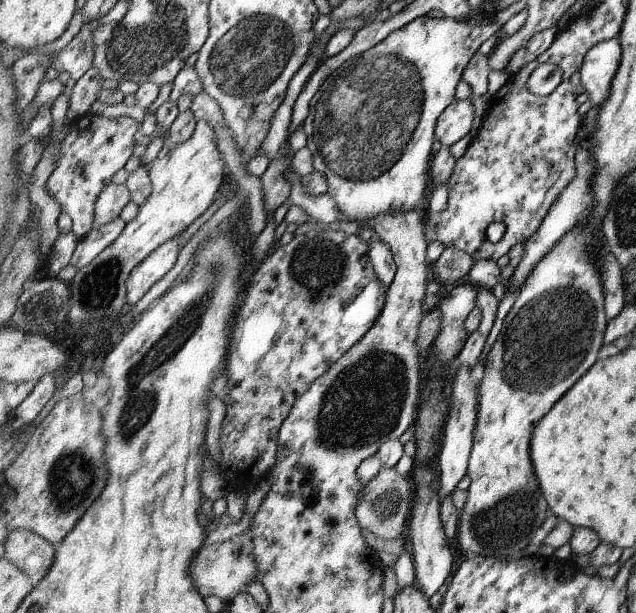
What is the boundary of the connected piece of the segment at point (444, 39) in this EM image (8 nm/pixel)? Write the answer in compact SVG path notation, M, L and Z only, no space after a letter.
M420 16L407 23L404 27L393 31L386 39L373 45L359 56L348 59L344 65L338 67L336 73L332 74L325 84L318 89L316 95L310 101L308 107L308 117L304 119L302 129L308 137L306 146L313 152L313 167L315 170L322 172L327 177L327 193L332 194L341 207L342 213L349 220L361 222L367 225L365 221L373 218L375 215L386 212L410 212L414 210L422 211L424 205L424 195L426 195L426 185L428 185L428 163L430 163L430 155L432 155L432 145L434 145L434 123L436 119L440 119L440 113L454 101L454 91L456 85L462 79L462 72L468 65L470 58L480 49L489 37L498 35L503 28L502 24L488 23L487 25L468 25L468 22L436 16Z

